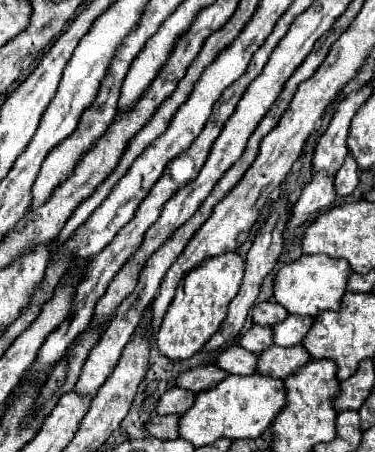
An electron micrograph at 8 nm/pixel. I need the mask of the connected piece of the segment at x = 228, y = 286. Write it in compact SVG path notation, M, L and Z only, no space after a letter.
M236 252L206 258L198 268L188 272L180 282L176 296L166 310L164 322L156 334L160 352L170 360L186 360L200 352L226 318L230 300L238 294L244 278L244 260Z

